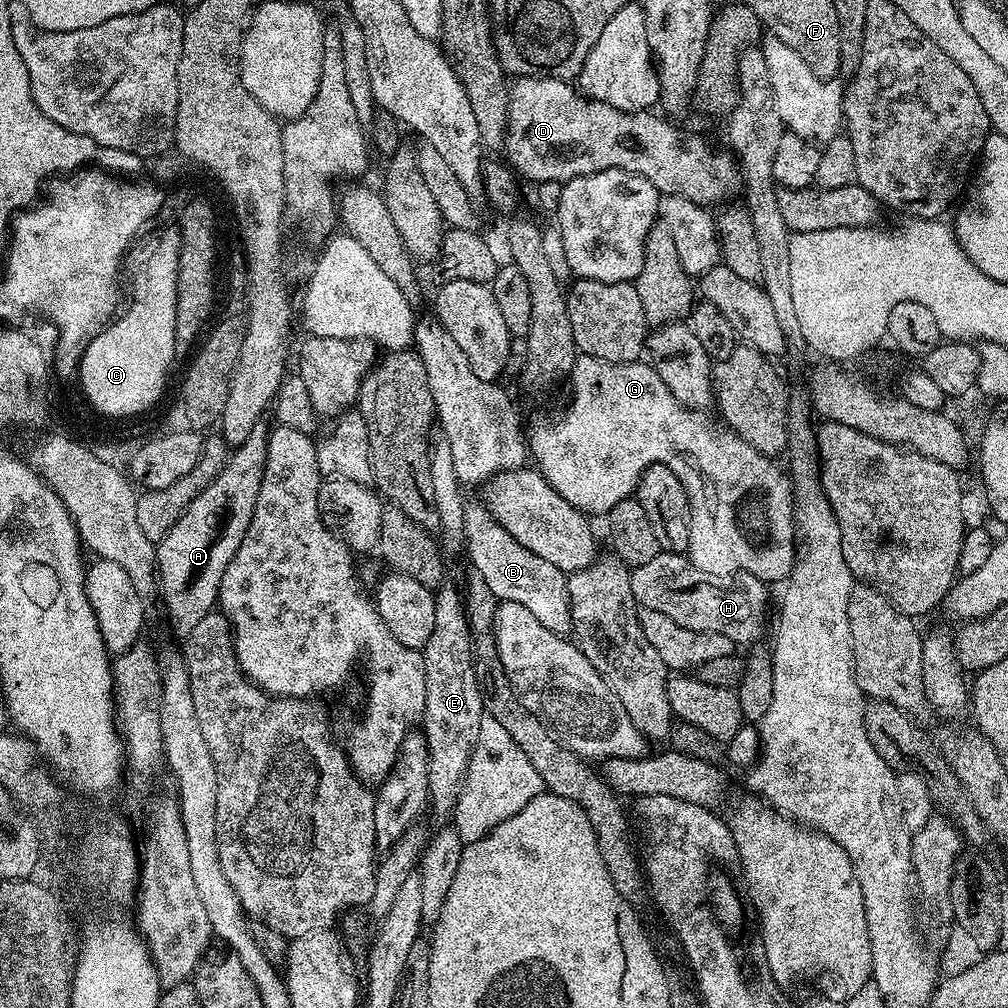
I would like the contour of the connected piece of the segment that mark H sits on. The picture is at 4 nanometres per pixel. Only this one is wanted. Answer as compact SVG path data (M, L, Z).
M660 551L654 558L650 558L650 562L631 569L630 586L640 608L658 610L658 614L674 618L674 622L678 622L678 626L686 626L686 630L724 634L730 638L733 646L755 645L759 641L756 639L764 632L764 623L768 620L769 585L765 581L745 572L736 572L732 576L708 576L695 568L687 555L679 552Z

